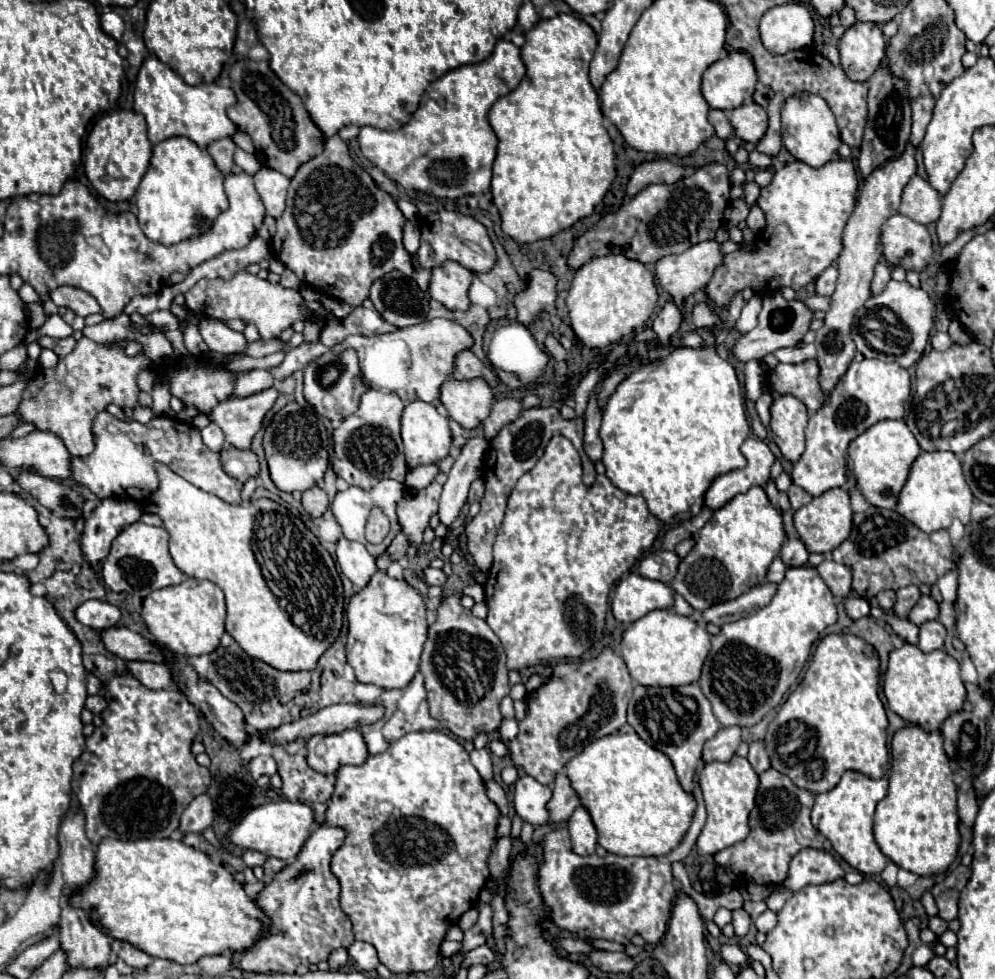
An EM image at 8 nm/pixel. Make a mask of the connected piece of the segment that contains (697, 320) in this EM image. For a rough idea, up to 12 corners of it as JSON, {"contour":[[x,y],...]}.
{"contour":[[709,304],[693,308],[693,324],[697,328],[713,326],[717,314]]}

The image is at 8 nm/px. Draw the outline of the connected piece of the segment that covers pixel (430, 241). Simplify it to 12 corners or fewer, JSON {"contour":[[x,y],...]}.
{"contour":[[457,210],[424,217],[417,260],[455,260],[489,272],[497,260],[485,226]]}

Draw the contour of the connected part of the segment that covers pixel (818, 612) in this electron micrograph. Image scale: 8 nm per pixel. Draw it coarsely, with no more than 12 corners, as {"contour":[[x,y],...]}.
{"contour":[[789,568],[769,606],[711,636],[699,686],[721,726],[763,720],[837,622]]}

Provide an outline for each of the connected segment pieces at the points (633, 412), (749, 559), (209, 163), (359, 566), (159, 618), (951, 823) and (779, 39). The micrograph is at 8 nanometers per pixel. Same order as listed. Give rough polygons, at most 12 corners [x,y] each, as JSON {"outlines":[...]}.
{"outlines":[[[715,346],[609,396],[601,460],[677,526],[747,464],[745,396]],[[765,490],[693,534],[669,582],[693,610],[765,584],[785,542]],[[153,146],[135,192],[149,240],[177,244],[229,206],[213,158]],[[337,542],[341,572],[363,588],[373,572],[375,558],[361,542]],[[185,578],[151,592],[141,618],[181,656],[209,654],[225,632],[217,584]],[[939,732],[893,734],[875,842],[899,868],[945,872],[957,786]],[[803,4],[767,10],[763,46],[787,54],[813,44],[813,18]]]}

